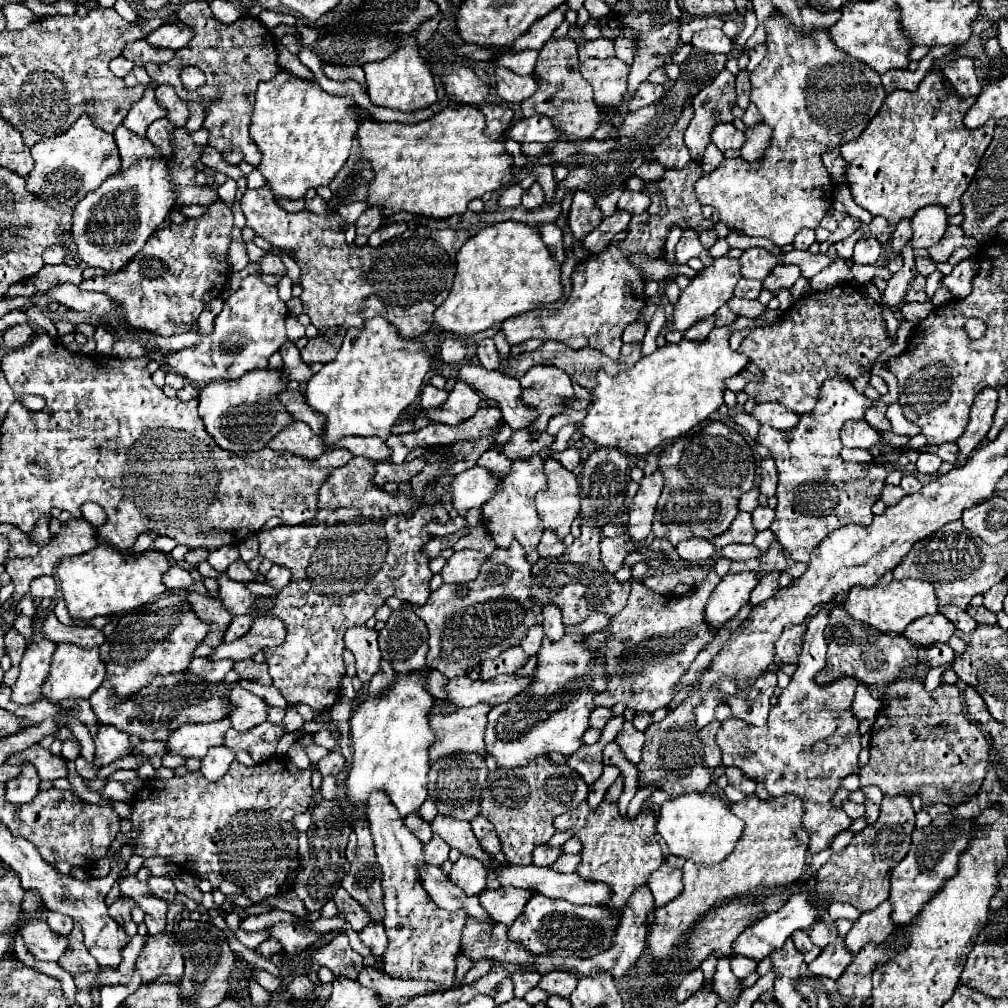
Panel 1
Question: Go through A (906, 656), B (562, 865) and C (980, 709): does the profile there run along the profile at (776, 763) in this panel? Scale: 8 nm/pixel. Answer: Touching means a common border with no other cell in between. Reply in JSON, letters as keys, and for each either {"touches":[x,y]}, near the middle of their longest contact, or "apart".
{"A":{"touches":[826,656]},"B":"apart","C":"apart"}

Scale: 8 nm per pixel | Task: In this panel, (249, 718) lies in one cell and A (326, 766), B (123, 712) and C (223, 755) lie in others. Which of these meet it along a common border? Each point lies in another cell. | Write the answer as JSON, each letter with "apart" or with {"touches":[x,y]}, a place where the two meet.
{"A":"apart","B":{"touches":[230,708]},"C":"apart"}

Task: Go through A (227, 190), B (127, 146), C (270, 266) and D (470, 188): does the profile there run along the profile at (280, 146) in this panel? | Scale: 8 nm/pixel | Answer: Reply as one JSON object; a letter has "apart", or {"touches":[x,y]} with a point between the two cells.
{"A":"apart","B":"apart","C":"apart","D":{"touches":[356,119]}}

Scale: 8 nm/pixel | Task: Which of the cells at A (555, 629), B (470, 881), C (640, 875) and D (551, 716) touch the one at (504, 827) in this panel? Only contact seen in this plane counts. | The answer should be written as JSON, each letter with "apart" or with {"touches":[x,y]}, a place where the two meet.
{"A":"apart","B":"apart","C":{"touches":[565,812]},"D":{"touches":[522,766]}}

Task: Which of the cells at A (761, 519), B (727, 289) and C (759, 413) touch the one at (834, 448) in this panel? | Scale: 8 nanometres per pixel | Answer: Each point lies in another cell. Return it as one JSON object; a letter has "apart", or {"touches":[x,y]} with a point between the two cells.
{"A":{"touches":[774,518]},"B":"apart","C":{"touches":[780,428]}}

